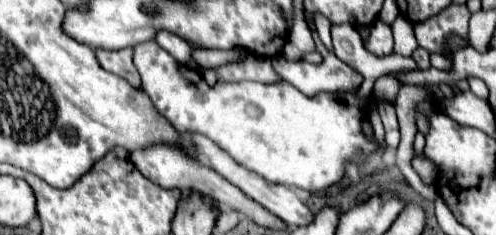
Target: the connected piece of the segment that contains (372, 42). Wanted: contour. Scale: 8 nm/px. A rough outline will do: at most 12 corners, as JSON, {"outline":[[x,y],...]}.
{"outline":[[375,22],[363,46],[375,56],[393,52],[391,28]]}

